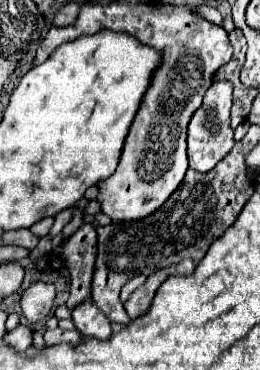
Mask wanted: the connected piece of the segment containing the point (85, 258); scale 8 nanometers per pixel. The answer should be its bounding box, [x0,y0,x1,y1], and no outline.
[61,223,97,311]

